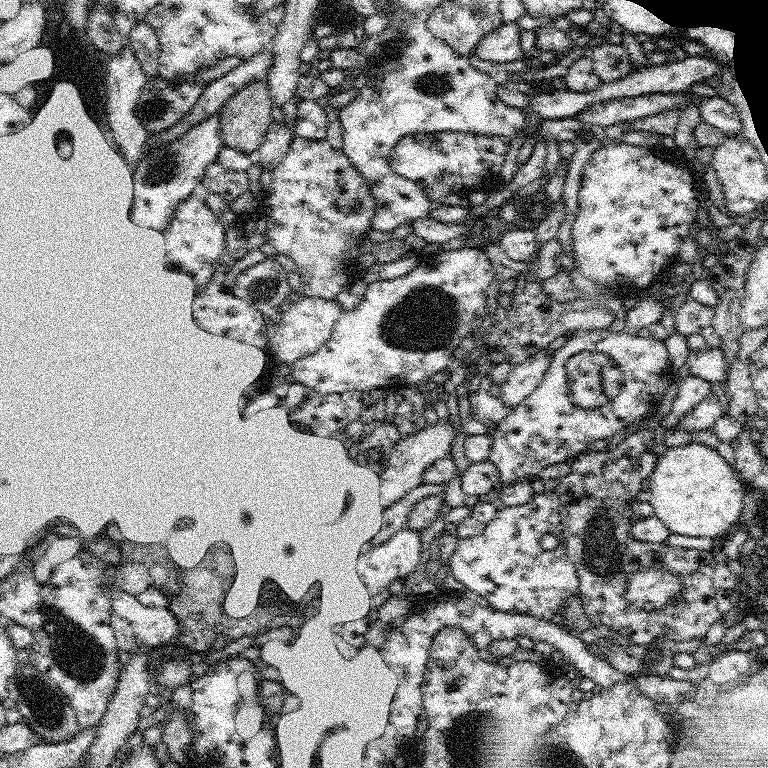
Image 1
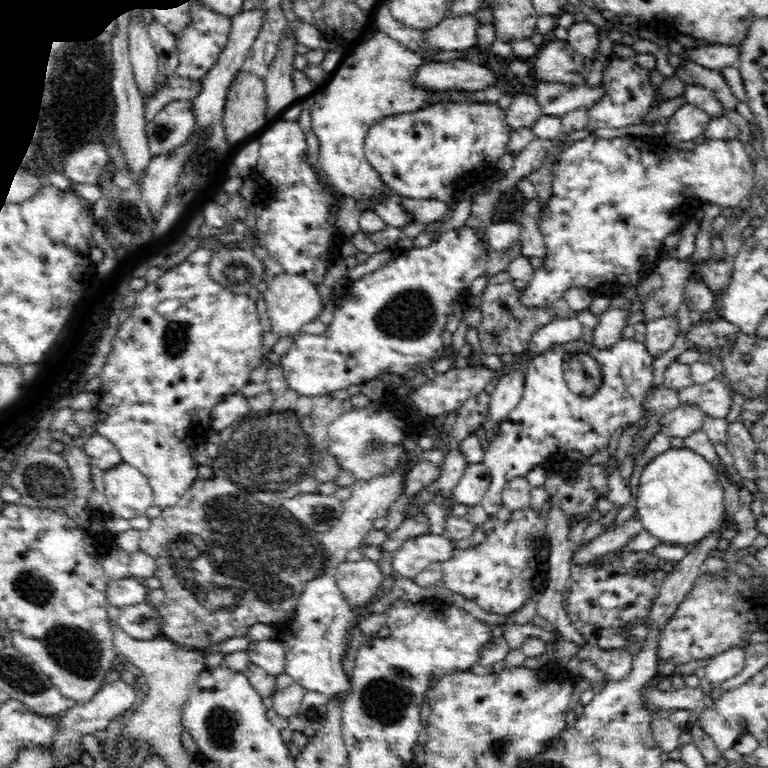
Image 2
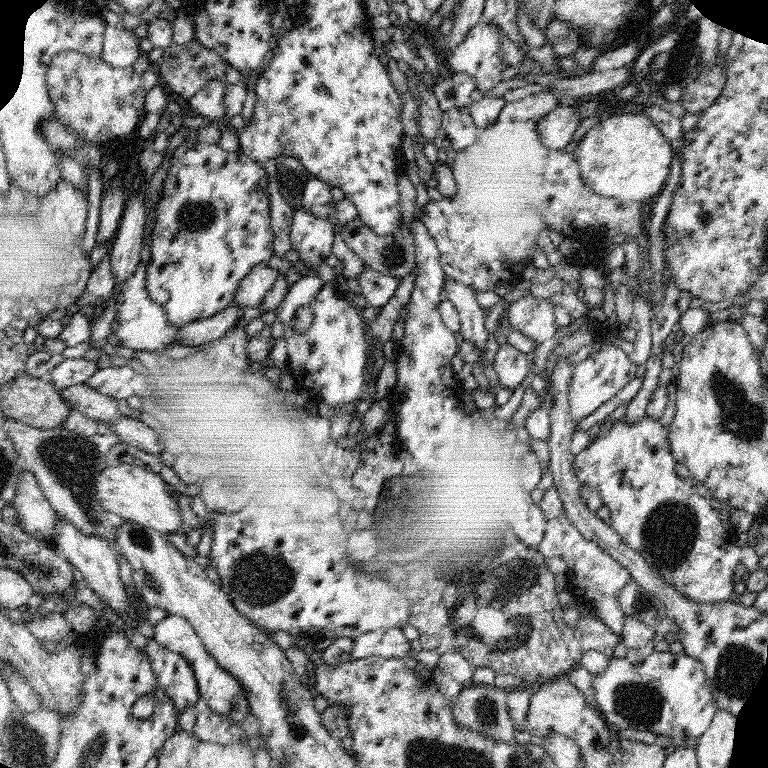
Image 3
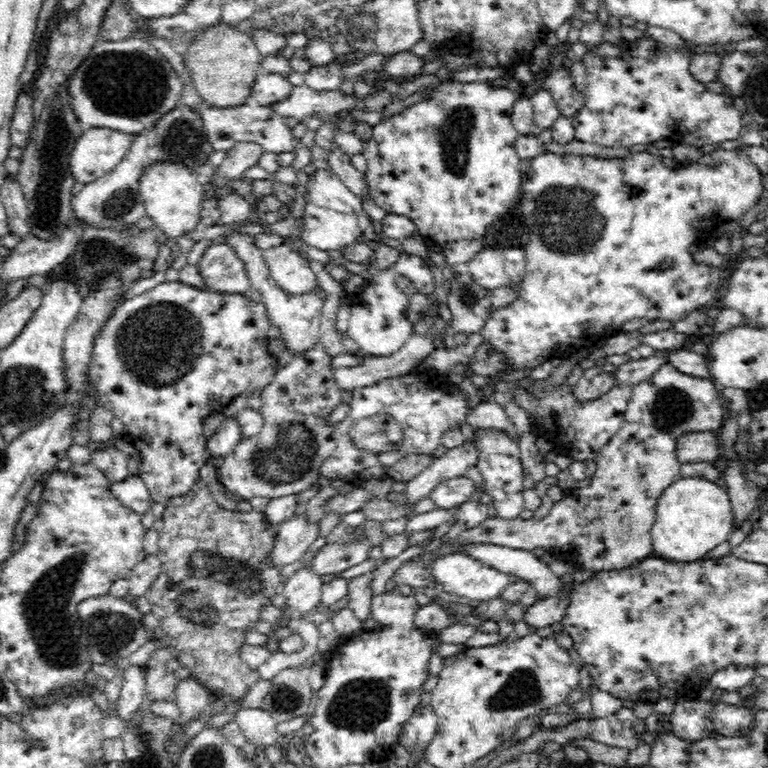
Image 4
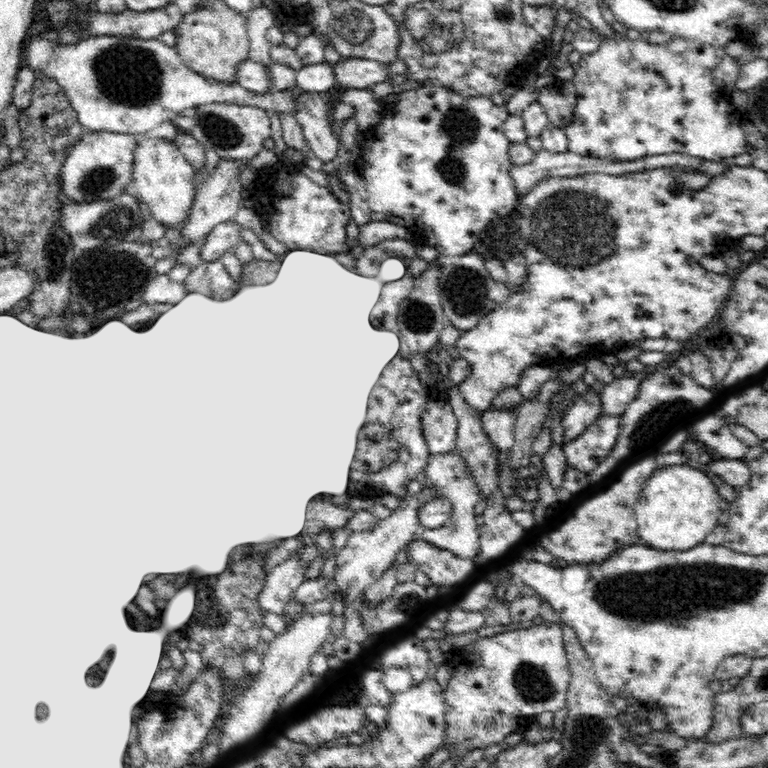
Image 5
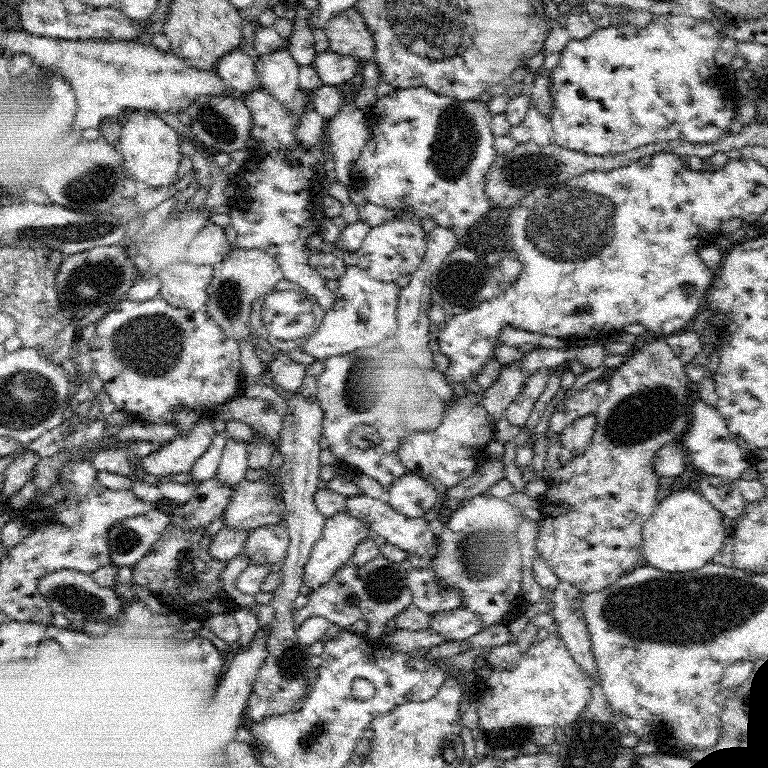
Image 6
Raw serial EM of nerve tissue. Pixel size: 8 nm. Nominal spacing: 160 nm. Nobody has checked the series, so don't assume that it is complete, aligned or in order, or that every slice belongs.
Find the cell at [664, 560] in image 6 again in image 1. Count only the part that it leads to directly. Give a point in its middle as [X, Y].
[694, 492]

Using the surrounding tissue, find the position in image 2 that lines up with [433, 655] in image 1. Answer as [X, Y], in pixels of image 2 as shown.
[433, 662]

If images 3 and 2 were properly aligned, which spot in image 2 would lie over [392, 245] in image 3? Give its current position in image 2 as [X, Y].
[501, 331]

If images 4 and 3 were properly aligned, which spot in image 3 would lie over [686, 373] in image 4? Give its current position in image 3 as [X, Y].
[483, 117]

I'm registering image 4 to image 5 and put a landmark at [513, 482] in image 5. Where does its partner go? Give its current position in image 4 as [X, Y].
[517, 464]

